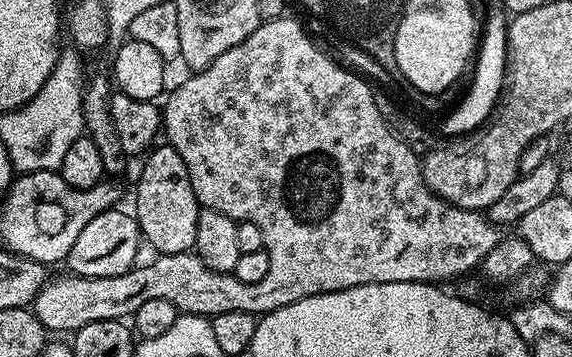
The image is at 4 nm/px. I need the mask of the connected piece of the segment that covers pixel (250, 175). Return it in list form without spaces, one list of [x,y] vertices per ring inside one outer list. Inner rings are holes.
[[[265,20],[260,23],[257,30],[253,30],[253,34],[249,34],[249,38],[245,38],[245,42],[241,42],[237,46],[233,46],[233,50],[225,50],[225,54],[221,54],[221,58],[217,58],[208,68],[203,68],[197,73],[188,75],[188,80],[184,82],[180,88],[175,88],[166,97],[167,105],[162,105],[161,108],[161,132],[165,137],[167,135],[166,143],[173,149],[177,150],[177,154],[181,154],[181,162],[185,162],[185,166],[189,170],[189,182],[195,191],[195,197],[198,198],[200,205],[204,208],[212,208],[221,214],[225,214],[233,221],[248,220],[253,222],[253,226],[258,226],[261,229],[261,234],[265,241],[265,247],[269,254],[269,274],[265,274],[265,278],[261,278],[261,282],[241,282],[234,276],[226,272],[212,272],[210,270],[198,270],[199,272],[175,272],[174,263],[163,262],[167,264],[143,264],[131,268],[125,274],[117,274],[113,278],[89,278],[88,276],[76,276],[74,274],[66,274],[67,276],[59,276],[48,279],[47,283],[38,294],[36,294],[33,301],[33,311],[39,321],[42,322],[43,327],[51,334],[74,334],[78,332],[81,326],[89,326],[89,322],[105,322],[106,320],[123,320],[124,318],[134,317],[135,312],[141,306],[141,302],[149,302],[149,298],[165,298],[165,302],[173,302],[173,306],[179,309],[180,313],[187,313],[189,315],[199,315],[205,317],[216,316],[217,314],[230,314],[233,310],[245,310],[246,312],[254,312],[256,314],[266,314],[273,310],[281,310],[281,306],[289,306],[293,302],[301,302],[301,298],[309,298],[317,294],[329,294],[330,292],[340,292],[341,290],[349,290],[353,286],[365,286],[366,284],[384,284],[385,282],[413,282],[414,284],[435,284],[436,282],[443,282],[439,280],[451,280],[454,276],[459,276],[462,272],[467,272],[470,268],[478,269],[482,265],[484,258],[489,254],[489,250],[493,250],[493,246],[498,244],[501,236],[497,234],[496,225],[492,224],[490,219],[482,211],[474,208],[458,208],[455,204],[451,204],[448,200],[443,200],[435,192],[431,191],[431,187],[423,180],[423,165],[420,157],[409,146],[405,146],[405,142],[401,142],[389,130],[389,126],[381,118],[381,110],[377,110],[377,102],[375,101],[375,92],[372,85],[367,83],[363,88],[363,180],[355,180],[355,164],[349,166],[347,162],[347,152],[349,148],[343,148],[343,142],[339,142],[339,90],[317,90],[317,82],[307,82],[307,52],[303,52],[305,44],[299,46],[299,38],[302,32],[281,32],[283,28],[277,26],[277,20]]]

